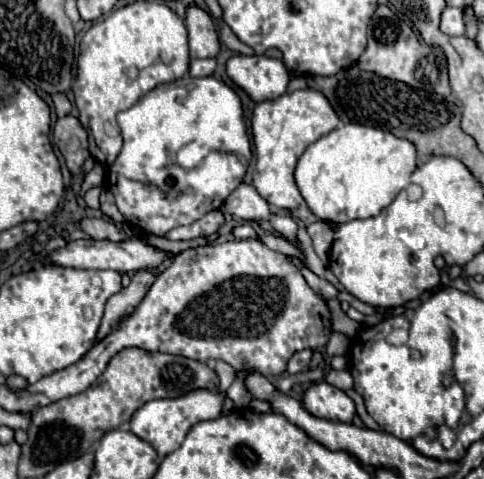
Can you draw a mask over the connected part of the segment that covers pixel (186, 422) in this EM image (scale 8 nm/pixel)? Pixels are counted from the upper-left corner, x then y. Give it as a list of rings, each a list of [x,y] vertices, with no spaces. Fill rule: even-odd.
[[[194,390],[174,400],[150,400],[142,408],[138,408],[138,412],[134,412],[134,416],[130,418],[130,430],[138,438],[152,444],[158,456],[164,458],[166,454],[174,452],[182,444],[182,440],[186,438],[188,430],[194,424],[204,420],[216,420],[220,416],[222,402],[224,402],[224,394],[210,392],[210,390]]]

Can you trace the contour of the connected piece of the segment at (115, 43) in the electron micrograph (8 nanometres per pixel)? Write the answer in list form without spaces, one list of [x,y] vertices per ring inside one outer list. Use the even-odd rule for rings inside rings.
[[[128,4],[84,34],[78,56],[78,78],[72,90],[80,122],[90,138],[90,154],[96,162],[110,166],[122,150],[116,114],[132,108],[154,86],[182,78],[188,72],[188,62],[186,26],[166,4]]]

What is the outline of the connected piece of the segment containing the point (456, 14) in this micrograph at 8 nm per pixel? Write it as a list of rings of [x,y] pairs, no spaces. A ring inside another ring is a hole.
[[[446,6],[440,18],[440,30],[448,36],[462,36],[466,32],[464,28],[464,18],[462,18],[462,8],[450,8]]]

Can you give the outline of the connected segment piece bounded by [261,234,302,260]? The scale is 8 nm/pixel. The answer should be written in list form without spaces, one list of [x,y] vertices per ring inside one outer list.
[[[264,234],[261,236],[261,242],[266,244],[270,250],[274,250],[274,252],[282,252],[282,254],[286,254],[286,256],[296,256],[296,258],[302,260],[300,250],[298,250],[294,244],[290,244],[286,238],[282,238],[282,236]]]

